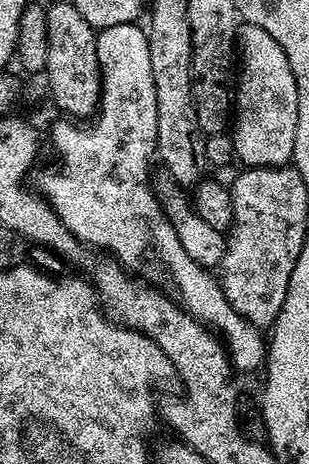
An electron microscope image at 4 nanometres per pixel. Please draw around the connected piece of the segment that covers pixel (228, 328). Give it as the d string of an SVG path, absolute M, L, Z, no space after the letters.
M138 22L104 26L96 34L97 61L101 73L99 110L90 121L59 117L52 125L51 143L59 154L59 163L53 164L52 167L40 166L34 172L34 186L69 229L69 233L73 233L73 237L77 237L80 243L88 248L110 253L128 269L134 268L134 263L143 263L146 259L155 258L167 274L172 287L170 290L179 306L185 308L192 317L211 328L222 339L231 357L231 366L236 372L255 371L258 367L260 370L267 357L268 340L264 332L245 321L245 317L241 317L241 313L237 313L225 297L223 285L218 278L208 268L197 265L197 261L193 261L189 253L185 253L173 225L163 213L159 198L155 196L151 157L153 161L157 151L157 89L153 85L153 65L149 65L147 33L139 26Z

